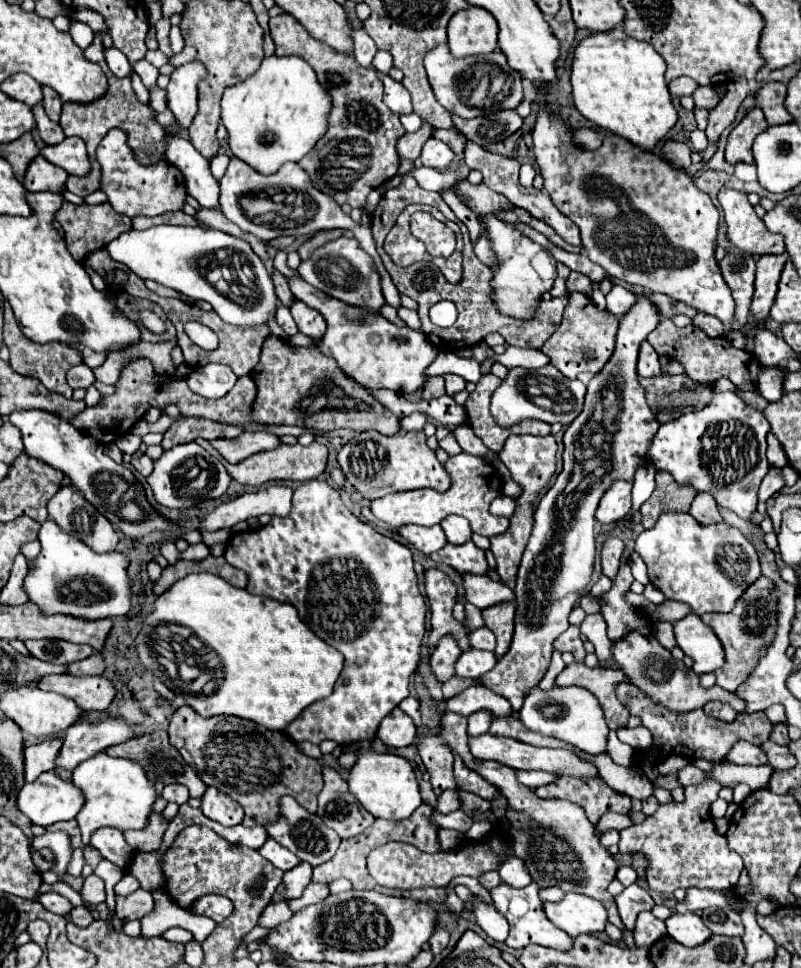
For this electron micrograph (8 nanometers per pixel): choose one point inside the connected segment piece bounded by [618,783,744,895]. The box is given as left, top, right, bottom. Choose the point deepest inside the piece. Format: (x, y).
(682, 849)

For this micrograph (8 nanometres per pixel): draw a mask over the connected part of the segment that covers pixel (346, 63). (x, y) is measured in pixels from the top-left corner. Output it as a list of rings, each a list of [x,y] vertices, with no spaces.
[[[288,13],[270,19],[270,37],[276,43],[278,57],[296,55],[304,59],[316,71],[320,85],[332,97],[334,109],[330,109],[328,115],[328,131],[314,149],[298,161],[298,165],[308,173],[312,185],[334,197],[338,205],[348,203],[350,207],[362,207],[374,187],[396,175],[400,163],[396,141],[406,133],[400,117],[390,113],[382,103],[382,83],[372,71],[362,69],[352,57],[314,41]]]

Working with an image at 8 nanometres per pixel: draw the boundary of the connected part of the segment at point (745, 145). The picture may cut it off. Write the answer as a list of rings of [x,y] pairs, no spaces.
[[[754,107],[746,113],[746,117],[730,131],[728,135],[728,143],[726,143],[726,161],[728,163],[738,163],[738,161],[746,161],[752,163],[752,143],[754,137],[758,133],[762,133],[766,129],[766,121],[764,121],[764,113]]]

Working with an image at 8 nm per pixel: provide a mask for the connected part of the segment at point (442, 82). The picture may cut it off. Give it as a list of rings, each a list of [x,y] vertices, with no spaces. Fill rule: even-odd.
[[[440,45],[426,53],[424,67],[438,103],[450,113],[460,115],[464,119],[490,115],[502,109],[516,109],[524,99],[522,75],[508,65],[506,55],[502,51],[456,59],[450,55],[448,45]]]

